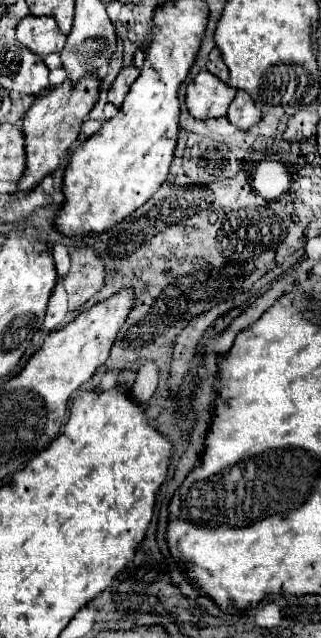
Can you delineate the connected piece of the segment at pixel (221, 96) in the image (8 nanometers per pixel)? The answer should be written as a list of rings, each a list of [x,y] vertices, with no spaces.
[[[201,71],[187,85],[187,109],[195,119],[207,121],[227,115],[227,107],[233,101],[237,89],[223,83],[209,71]]]

